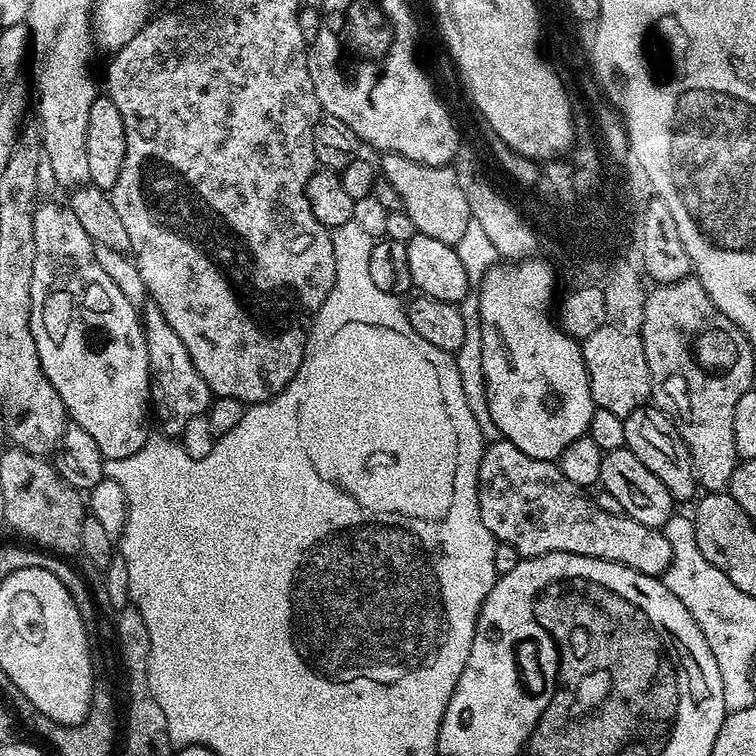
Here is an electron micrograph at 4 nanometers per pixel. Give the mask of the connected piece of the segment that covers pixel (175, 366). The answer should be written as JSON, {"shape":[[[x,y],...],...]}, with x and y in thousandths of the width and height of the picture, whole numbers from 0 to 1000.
{"shape":[[[196,399],[188,407],[188,427],[193,447],[193,468],[196,470],[196,528],[200,544],[212,554],[221,575],[237,578],[251,553],[271,549],[283,528],[278,511],[272,511],[272,500],[262,495],[262,484],[251,474],[251,463],[246,463],[241,447],[230,442],[230,431],[220,426],[220,415],[206,401]]]}

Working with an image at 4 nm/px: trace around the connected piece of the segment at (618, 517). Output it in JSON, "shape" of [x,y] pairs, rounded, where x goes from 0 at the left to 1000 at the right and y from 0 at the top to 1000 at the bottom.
{"shape":[[[669,581],[647,586],[640,594],[640,604],[635,612],[632,664],[638,690],[643,690],[643,701],[648,701],[651,710],[660,718],[680,722],[689,738],[729,730],[753,730],[827,746],[856,762],[877,763],[889,742],[886,717],[881,717],[878,708],[866,698],[849,696],[849,690],[839,690],[828,681],[803,679],[778,655],[774,647],[759,643],[759,638],[754,638],[754,632],[743,627],[739,612],[701,606],[701,601],[693,601],[690,595],[685,595],[685,590]]]}

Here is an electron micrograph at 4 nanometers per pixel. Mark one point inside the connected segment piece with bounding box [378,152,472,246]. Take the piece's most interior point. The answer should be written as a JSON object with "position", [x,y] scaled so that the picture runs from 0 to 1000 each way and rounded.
{"position":[577,271]}

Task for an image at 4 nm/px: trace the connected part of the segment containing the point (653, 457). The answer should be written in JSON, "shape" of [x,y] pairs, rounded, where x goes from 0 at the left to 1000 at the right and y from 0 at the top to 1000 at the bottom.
{"shape":[[[853,537],[825,552],[825,562],[828,590],[836,597],[839,606],[844,606],[844,611],[849,611],[849,616],[854,616],[860,627],[876,632],[876,643],[886,648],[890,663],[910,660],[914,663],[922,655],[923,642],[921,628],[915,626],[913,595],[907,585],[902,585],[892,558],[886,558],[884,549],[866,537]]]}

